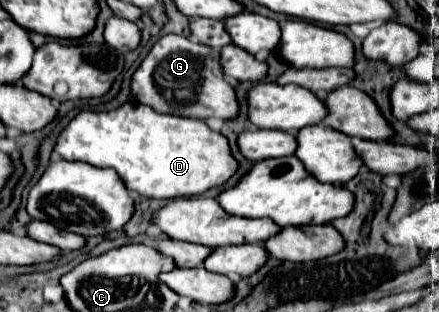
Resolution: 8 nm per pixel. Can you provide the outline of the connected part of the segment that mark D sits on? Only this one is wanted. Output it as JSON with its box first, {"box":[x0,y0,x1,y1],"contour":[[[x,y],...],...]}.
{"box":[54,103,238,199],"contour":[[[126,103],[108,113],[78,113],[58,137],[54,151],[66,161],[112,167],[130,191],[150,199],[192,197],[224,185],[238,171],[238,161],[222,133],[212,131],[204,121],[154,113],[142,103]]]}

